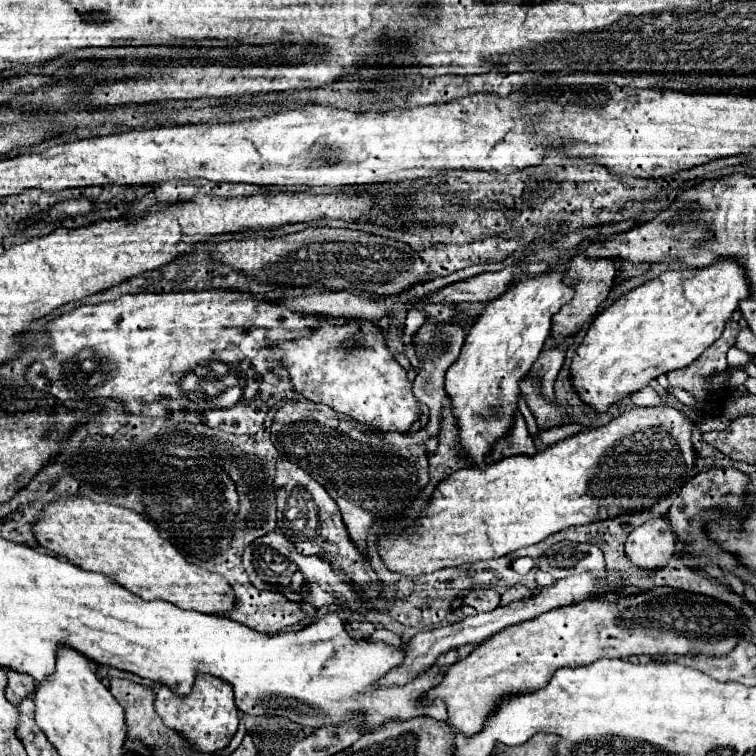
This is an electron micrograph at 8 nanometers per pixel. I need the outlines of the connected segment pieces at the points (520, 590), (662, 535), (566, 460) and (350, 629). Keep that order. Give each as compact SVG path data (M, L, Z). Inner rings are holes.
M513 585L509 587L503 595L501 595L501 603L511 603L511 601L517 601L517 599L523 599L527 595L527 587L525 585Z
M665 517L649 519L637 529L633 529L625 543L627 557L643 569L659 569L667 565L669 557L675 553L675 533Z
M665 403L657 407L635 407L603 427L581 431L543 451L537 451L535 455L505 457L483 469L461 469L447 477L447 481L439 483L433 493L433 501L427 505L423 517L411 531L391 533L379 539L379 555L391 571L401 575L423 575L443 567L495 559L539 543L567 527L649 511L657 503L679 493L693 473L697 459L693 447L693 427L695 423L683 409L675 409Z
M357 621L357 623L345 623L345 629L353 639L367 639L375 631L375 625L369 621Z

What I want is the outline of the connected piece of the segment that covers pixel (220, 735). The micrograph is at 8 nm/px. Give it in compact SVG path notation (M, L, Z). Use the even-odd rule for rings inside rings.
M199 673L195 677L189 695L177 695L167 685L161 685L155 699L155 711L167 727L181 733L189 743L195 745L195 749L203 753L215 753L227 747L239 725L239 711L235 707L233 687L227 681L205 673Z

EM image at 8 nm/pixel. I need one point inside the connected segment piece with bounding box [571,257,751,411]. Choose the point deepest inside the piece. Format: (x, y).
(665, 324)

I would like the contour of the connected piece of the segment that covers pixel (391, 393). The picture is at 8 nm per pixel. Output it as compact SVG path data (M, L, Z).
M321 317L309 337L301 337L295 341L279 341L277 347L283 353L281 367L289 371L293 389L299 395L313 403L325 403L333 411L355 419L359 425L363 425L363 431L409 433L411 425L421 415L419 401L413 397L411 381L407 379L405 369L395 361L381 329L367 319L339 319L337 323L331 323L327 317Z

